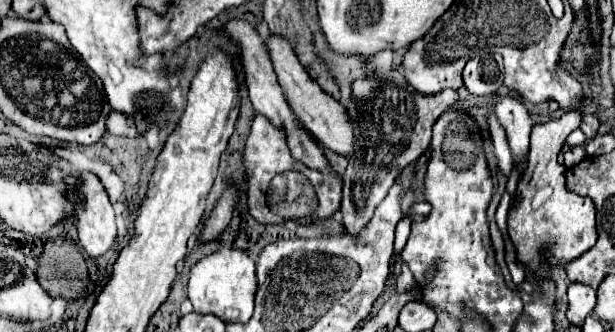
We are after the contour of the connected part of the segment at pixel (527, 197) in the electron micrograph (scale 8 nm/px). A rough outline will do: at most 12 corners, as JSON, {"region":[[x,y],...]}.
{"region":[[583,110],[535,124],[509,212],[517,258],[567,264],[597,242],[593,200],[557,162]]}

